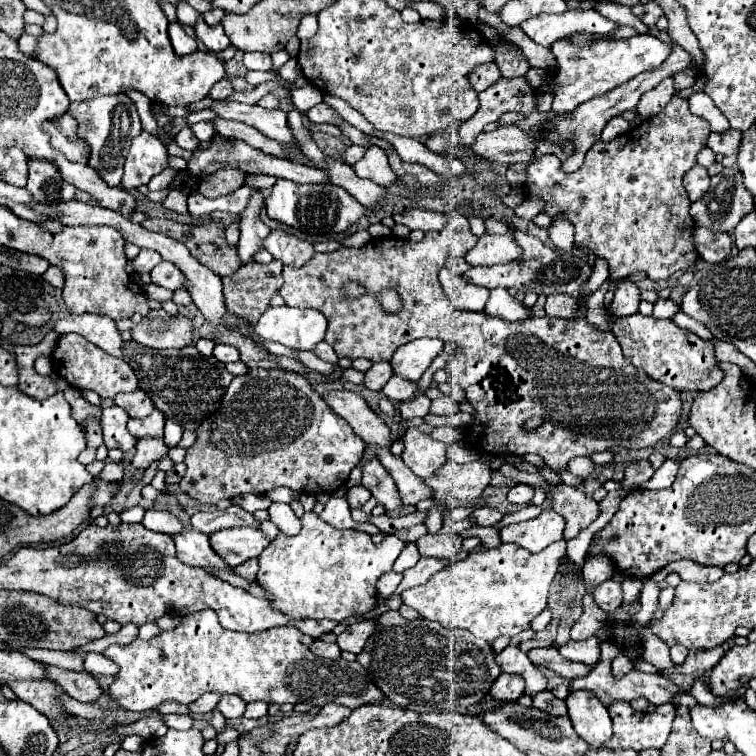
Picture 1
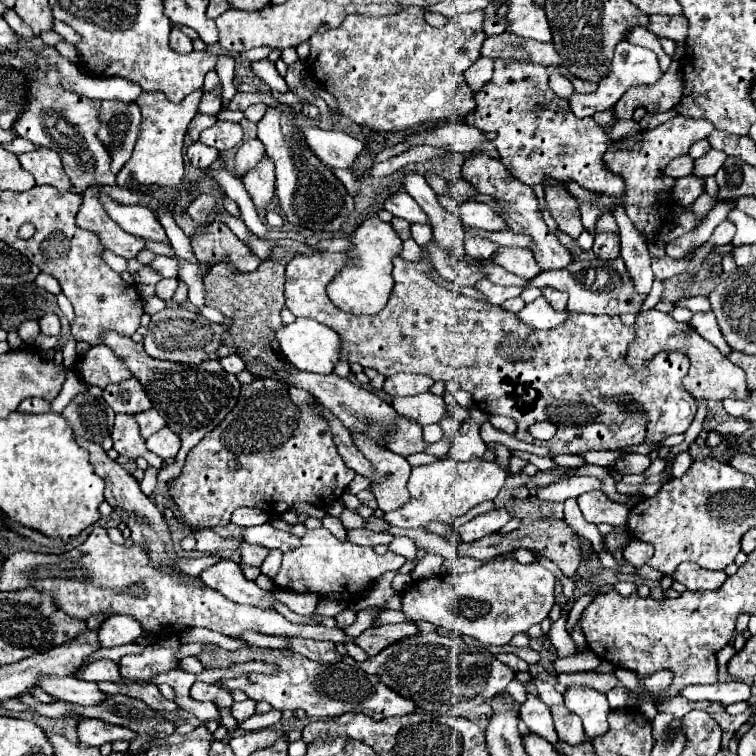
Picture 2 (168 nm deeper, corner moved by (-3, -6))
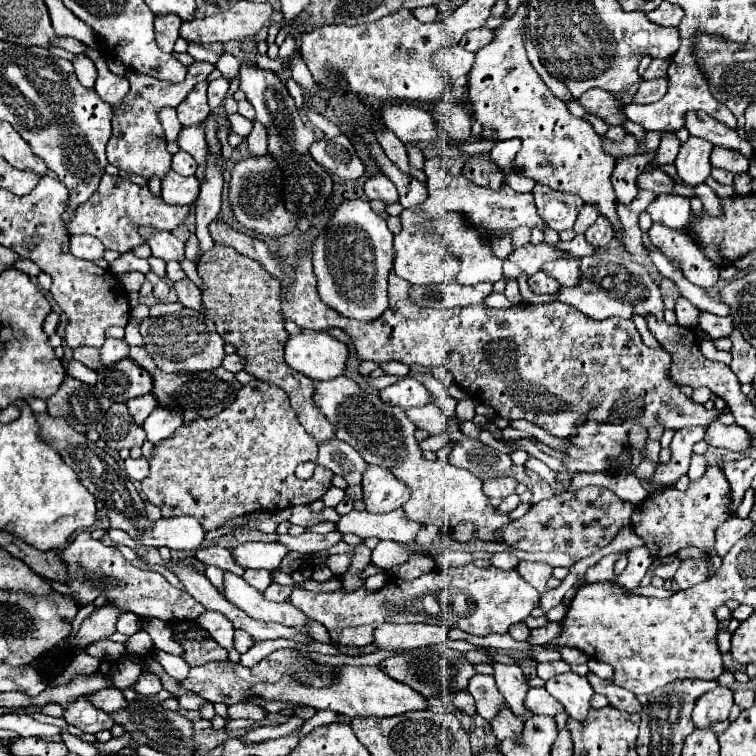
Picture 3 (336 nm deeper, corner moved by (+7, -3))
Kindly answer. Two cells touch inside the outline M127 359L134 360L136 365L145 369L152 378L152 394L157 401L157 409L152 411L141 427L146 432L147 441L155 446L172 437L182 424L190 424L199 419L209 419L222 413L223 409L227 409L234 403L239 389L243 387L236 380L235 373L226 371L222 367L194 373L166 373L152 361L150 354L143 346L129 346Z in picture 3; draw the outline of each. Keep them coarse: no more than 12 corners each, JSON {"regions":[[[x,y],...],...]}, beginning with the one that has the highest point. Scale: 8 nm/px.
{"regions":[[[143,346],[127,359],[152,378],[157,407],[183,424],[209,419],[243,387],[222,367],[194,373],[160,370]],[[157,407],[141,426],[159,445],[174,435],[183,417]]]}

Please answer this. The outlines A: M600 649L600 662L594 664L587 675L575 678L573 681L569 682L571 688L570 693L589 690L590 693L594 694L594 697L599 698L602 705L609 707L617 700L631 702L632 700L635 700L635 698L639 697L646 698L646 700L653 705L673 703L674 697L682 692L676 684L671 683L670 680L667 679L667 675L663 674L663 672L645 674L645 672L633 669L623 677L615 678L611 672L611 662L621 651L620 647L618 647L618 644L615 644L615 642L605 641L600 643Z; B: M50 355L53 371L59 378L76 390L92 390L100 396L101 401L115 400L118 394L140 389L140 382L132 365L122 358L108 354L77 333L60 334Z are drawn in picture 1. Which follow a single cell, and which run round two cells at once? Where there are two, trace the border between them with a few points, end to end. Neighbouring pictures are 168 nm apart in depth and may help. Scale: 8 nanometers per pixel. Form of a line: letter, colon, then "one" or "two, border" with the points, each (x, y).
A: one
B: one

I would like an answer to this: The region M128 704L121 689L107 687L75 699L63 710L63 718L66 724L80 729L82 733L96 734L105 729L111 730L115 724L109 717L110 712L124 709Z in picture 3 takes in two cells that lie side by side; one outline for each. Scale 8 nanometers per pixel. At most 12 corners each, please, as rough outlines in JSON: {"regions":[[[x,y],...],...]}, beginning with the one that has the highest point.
{"regions":[[[114,686],[87,695],[94,707],[108,714],[129,704]],[[87,696],[63,710],[82,733],[111,730],[114,720]]]}

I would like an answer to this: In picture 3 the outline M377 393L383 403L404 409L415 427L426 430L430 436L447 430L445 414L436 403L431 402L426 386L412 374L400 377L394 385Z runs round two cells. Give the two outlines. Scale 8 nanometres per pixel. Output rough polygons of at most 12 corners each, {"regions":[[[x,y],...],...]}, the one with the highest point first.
{"regions":[[[412,374],[377,393],[404,410],[431,403],[426,386]],[[434,402],[405,413],[416,428],[437,436],[447,418]]]}

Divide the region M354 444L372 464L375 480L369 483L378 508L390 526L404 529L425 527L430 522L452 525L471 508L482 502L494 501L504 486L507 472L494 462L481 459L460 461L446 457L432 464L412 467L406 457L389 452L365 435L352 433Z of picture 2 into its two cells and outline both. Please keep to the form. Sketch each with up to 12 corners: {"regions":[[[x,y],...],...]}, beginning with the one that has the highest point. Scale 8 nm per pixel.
{"regions":[[[352,433],[372,464],[369,483],[382,512],[410,500],[412,466],[402,457]],[[446,457],[412,467],[390,526],[452,525],[494,501],[507,472]]]}

